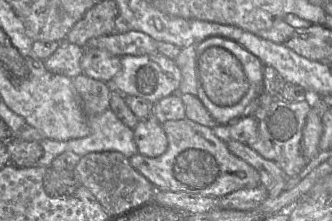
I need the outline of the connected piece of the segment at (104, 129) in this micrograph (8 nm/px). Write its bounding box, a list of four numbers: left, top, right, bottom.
[38,109,138,167]

